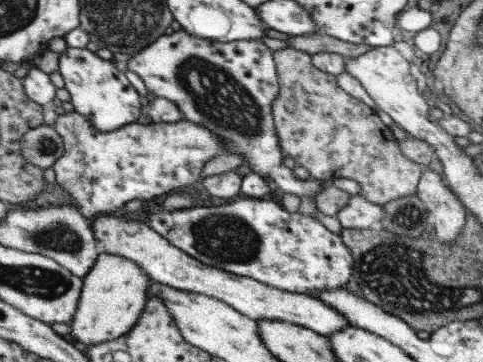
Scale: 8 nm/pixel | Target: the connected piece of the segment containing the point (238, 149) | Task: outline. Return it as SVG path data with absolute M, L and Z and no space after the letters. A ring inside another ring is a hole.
M183 30L174 32L172 35L161 35L154 43L151 43L148 47L145 47L139 53L133 55L129 61L127 61L127 70L132 71L137 74L146 86L147 92L153 96L153 98L165 98L173 104L175 104L179 111L182 113L182 119L185 121L190 121L191 123L196 123L197 125L202 125L205 129L212 131L215 135L218 135L220 139L224 139L228 143L229 154L234 154L235 156L241 156L245 158L246 164L253 170L253 173L260 175L268 179L273 186L278 186L281 191L285 193L291 193L293 195L301 196L313 196L315 197L321 190L331 184L331 181L325 181L323 179L315 179L310 177L309 179L299 179L291 169L283 165L284 155L279 143L279 138L277 135L277 130L274 122L274 115L272 114L272 105L275 102L275 98L279 96L279 80L278 73L276 70L276 64L274 63L274 58L272 55L273 51L267 48L267 45L263 44L261 40L259 41L231 41L231 42L217 42L211 40L199 39L199 37L194 37Z

